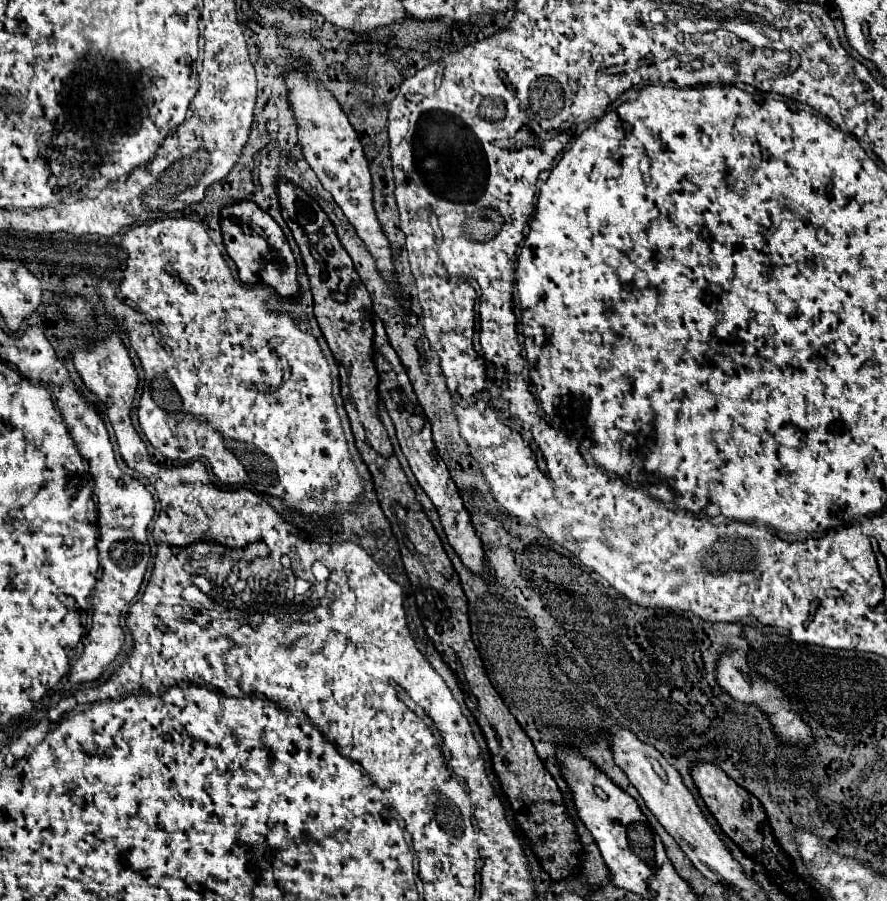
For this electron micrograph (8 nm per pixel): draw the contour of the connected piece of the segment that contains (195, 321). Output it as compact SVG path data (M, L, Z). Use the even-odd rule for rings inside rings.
M163 219L155 221L149 225L139 225L129 229L123 239L121 239L121 251L119 255L125 259L123 261L123 279L117 283L101 283L99 291L105 299L107 313L115 315L117 321L127 329L131 345L135 353L141 359L141 365L145 369L145 381L143 381L143 395L137 407L139 413L139 425L149 439L149 443L163 453L167 459L179 459L179 461L191 461L197 457L205 457L211 463L213 473L219 477L221 483L225 485L247 485L253 491L269 493L275 497L285 499L287 509L297 509L303 511L305 515L313 517L319 521L321 517L333 513L335 509L349 511L351 503L357 501L361 493L361 477L357 475L349 451L347 451L347 441L339 423L339 415L335 409L335 401L331 395L331 371L329 363L325 361L319 343L313 335L303 333L293 319L289 317L287 311L281 311L281 315L267 311L265 307L265 297L269 291L265 287L245 287L243 283L235 281L223 255L219 253L217 245L209 239L205 227L199 221L193 219Z

